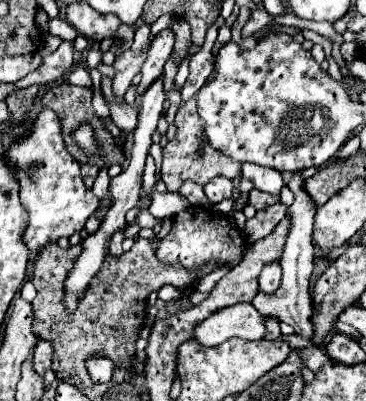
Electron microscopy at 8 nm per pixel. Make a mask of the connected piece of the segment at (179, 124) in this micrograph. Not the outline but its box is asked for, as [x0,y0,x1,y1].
[159,97,241,193]

